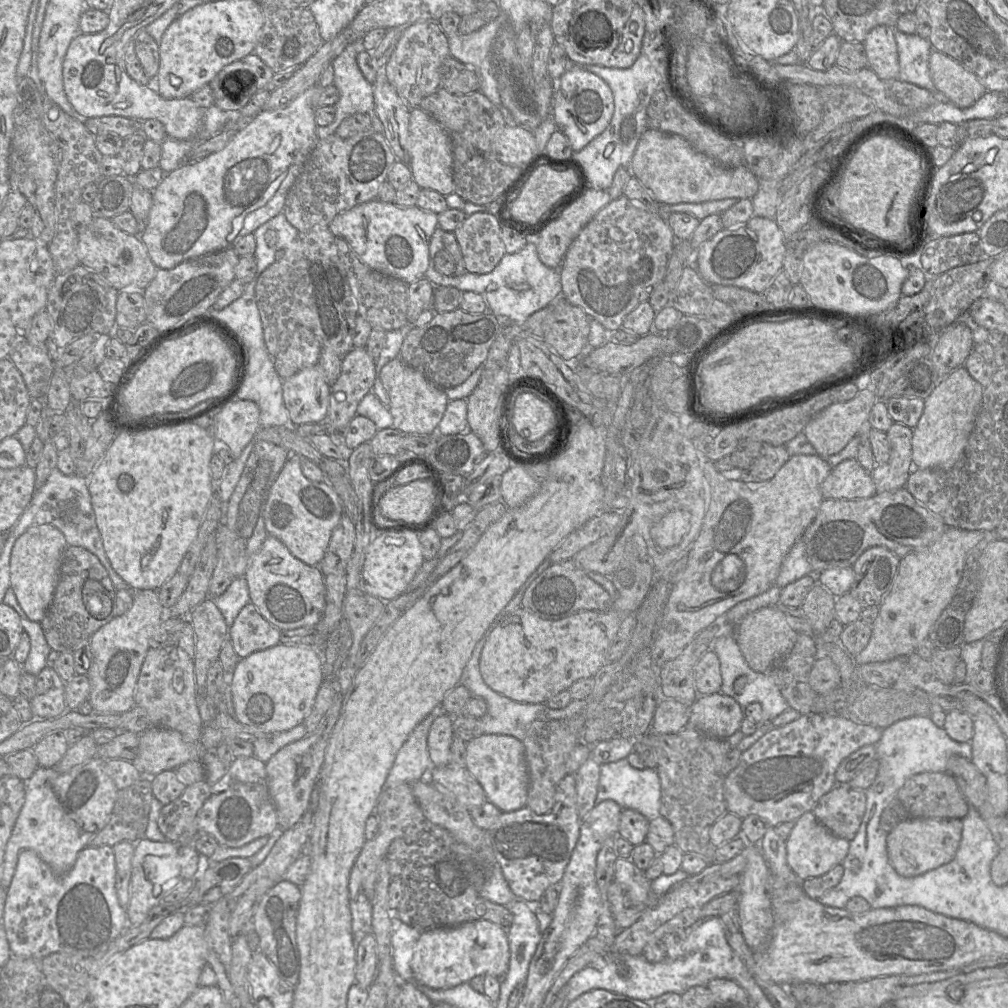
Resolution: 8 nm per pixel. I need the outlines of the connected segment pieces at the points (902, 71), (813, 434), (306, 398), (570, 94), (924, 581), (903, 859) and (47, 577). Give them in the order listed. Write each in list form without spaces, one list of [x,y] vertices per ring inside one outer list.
[[[896,27],[892,29],[899,60],[898,79],[929,90],[936,101],[949,102],[946,96],[936,89],[931,77],[929,58],[933,47],[929,39],[917,34],[902,33]]]
[[[863,389],[858,391],[853,399],[844,403],[836,402],[812,418],[804,427],[803,433],[815,449],[816,454],[822,458],[828,458],[843,450],[850,440],[859,433],[862,425],[867,422],[876,401],[877,397],[873,392]]]
[[[318,362],[314,366],[306,367],[294,375],[283,379],[283,401],[288,410],[290,420],[294,425],[318,422],[328,415],[331,386],[324,379],[318,369]]]
[[[572,66],[558,79],[552,97],[552,114],[557,129],[569,141],[574,152],[582,150],[610,124],[614,114],[614,98],[610,87],[597,75],[581,66]]]
[[[948,527],[933,544],[900,559],[892,586],[879,606],[879,615],[872,625],[869,643],[855,656],[857,666],[884,662],[916,652],[950,604],[961,580],[967,554],[984,537],[985,531],[982,530]]]
[[[913,818],[898,823],[887,834],[888,859],[902,877],[911,878],[924,874],[950,862],[959,847],[962,836],[962,819]]]
[[[51,524],[28,528],[16,541],[10,560],[10,586],[29,620],[41,623],[59,582],[61,561],[68,544],[63,533]]]

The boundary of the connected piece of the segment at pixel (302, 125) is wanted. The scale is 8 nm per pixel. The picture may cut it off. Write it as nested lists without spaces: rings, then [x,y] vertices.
[[[319,84],[308,88],[286,107],[276,110],[262,110],[257,116],[240,127],[221,151],[215,152],[195,162],[183,163],[180,167],[164,176],[161,183],[152,191],[153,203],[145,226],[139,233],[140,239],[145,244],[148,254],[157,268],[172,269],[185,260],[234,247],[243,236],[253,233],[259,226],[276,215],[283,213],[287,194],[319,140],[317,137],[318,125],[315,121],[315,108],[312,105],[312,99],[318,87]]]

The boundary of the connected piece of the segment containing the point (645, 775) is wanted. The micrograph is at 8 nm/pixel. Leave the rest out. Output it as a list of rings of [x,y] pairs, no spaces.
[[[627,758],[603,764],[601,766],[596,805],[608,799],[617,802],[622,809],[633,809],[640,812],[650,821],[659,817],[662,799],[657,770],[647,767],[642,770],[636,769]]]

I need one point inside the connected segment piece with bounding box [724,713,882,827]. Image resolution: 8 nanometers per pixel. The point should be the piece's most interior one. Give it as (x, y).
(781, 776)

